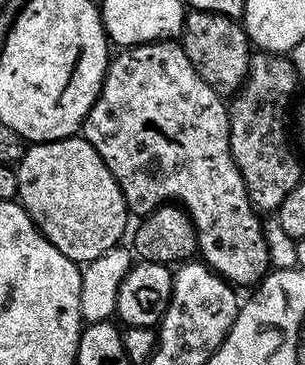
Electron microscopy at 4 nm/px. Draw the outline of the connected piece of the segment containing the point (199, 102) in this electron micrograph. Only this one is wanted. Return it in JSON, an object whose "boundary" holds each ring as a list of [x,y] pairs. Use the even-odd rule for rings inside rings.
{"boundary":[[[162,41],[135,44],[126,46],[124,49],[112,56],[109,61],[109,67],[105,71],[105,80],[101,86],[97,100],[87,113],[84,123],[81,124],[80,134],[93,146],[95,153],[99,153],[99,157],[103,157],[103,165],[107,165],[107,169],[111,173],[111,177],[115,177],[115,181],[119,185],[119,189],[125,198],[125,206],[130,212],[133,211],[137,217],[149,215],[157,207],[162,207],[165,203],[176,203],[184,207],[185,212],[191,217],[191,221],[197,230],[197,245],[199,248],[200,258],[210,269],[217,275],[222,275],[225,280],[232,283],[234,288],[241,287],[252,288],[261,282],[270,270],[269,264],[269,243],[265,240],[265,231],[261,228],[262,216],[258,214],[253,206],[247,185],[243,181],[243,177],[239,173],[239,169],[235,165],[233,158],[230,156],[229,149],[229,109],[226,100],[220,91],[203,81],[199,77],[199,73],[191,65],[187,54],[177,41]]]}

